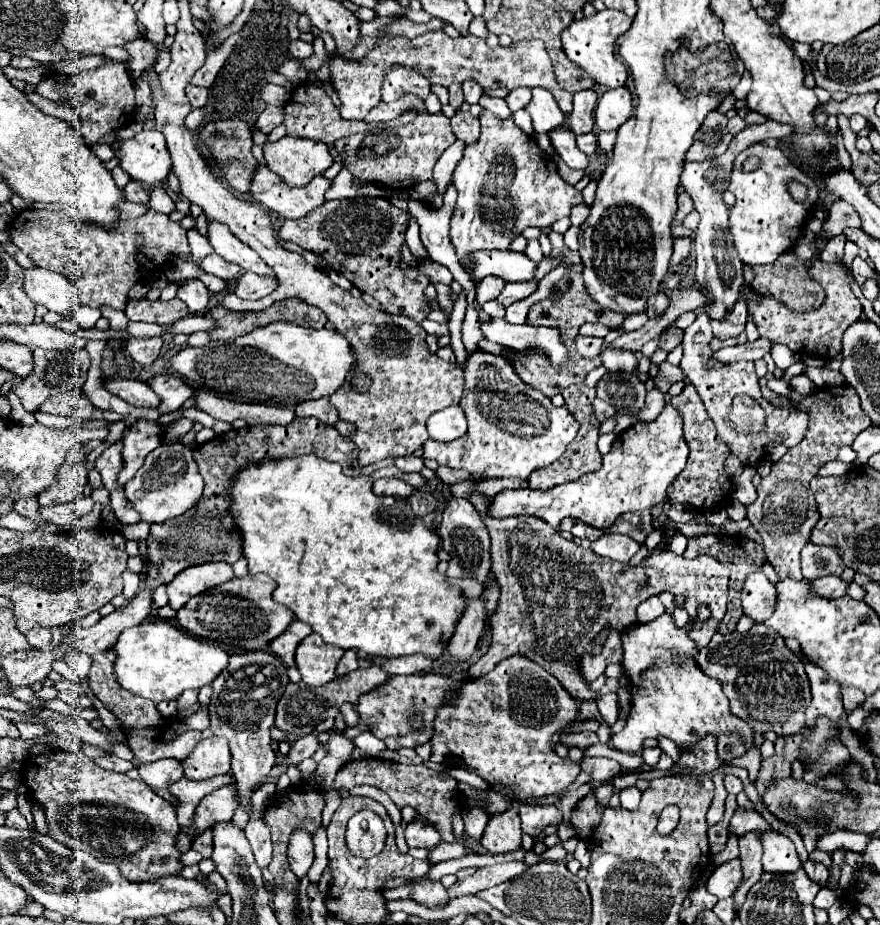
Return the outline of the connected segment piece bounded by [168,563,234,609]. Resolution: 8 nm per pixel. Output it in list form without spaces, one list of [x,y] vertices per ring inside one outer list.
[[[204,563],[198,567],[188,567],[168,585],[170,607],[180,609],[186,601],[198,593],[204,593],[210,587],[216,587],[224,581],[230,581],[234,571],[228,563]]]

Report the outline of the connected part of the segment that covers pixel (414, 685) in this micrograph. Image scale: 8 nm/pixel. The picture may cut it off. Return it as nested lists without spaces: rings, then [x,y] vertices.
[[[426,673],[426,675],[396,675],[390,677],[388,683],[382,683],[382,687],[372,689],[370,693],[364,693],[358,701],[358,713],[364,723],[368,723],[368,729],[374,737],[386,743],[388,749],[400,749],[400,747],[420,747],[428,743],[434,735],[434,719],[438,707],[446,705],[460,689],[458,681],[452,681],[438,673]]]

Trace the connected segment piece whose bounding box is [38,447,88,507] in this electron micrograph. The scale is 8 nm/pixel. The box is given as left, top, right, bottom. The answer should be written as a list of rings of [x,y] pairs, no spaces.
[[[78,447],[68,451],[64,463],[60,465],[60,473],[56,473],[56,485],[44,489],[38,495],[38,501],[42,507],[74,501],[84,495],[86,483],[88,483],[86,447]]]

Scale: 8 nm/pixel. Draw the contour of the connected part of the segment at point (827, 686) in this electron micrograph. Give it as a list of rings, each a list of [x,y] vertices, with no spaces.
[[[810,661],[806,663],[806,675],[810,681],[810,689],[812,689],[812,701],[806,709],[806,727],[814,727],[820,715],[836,723],[844,713],[840,685],[828,679],[828,675]]]

